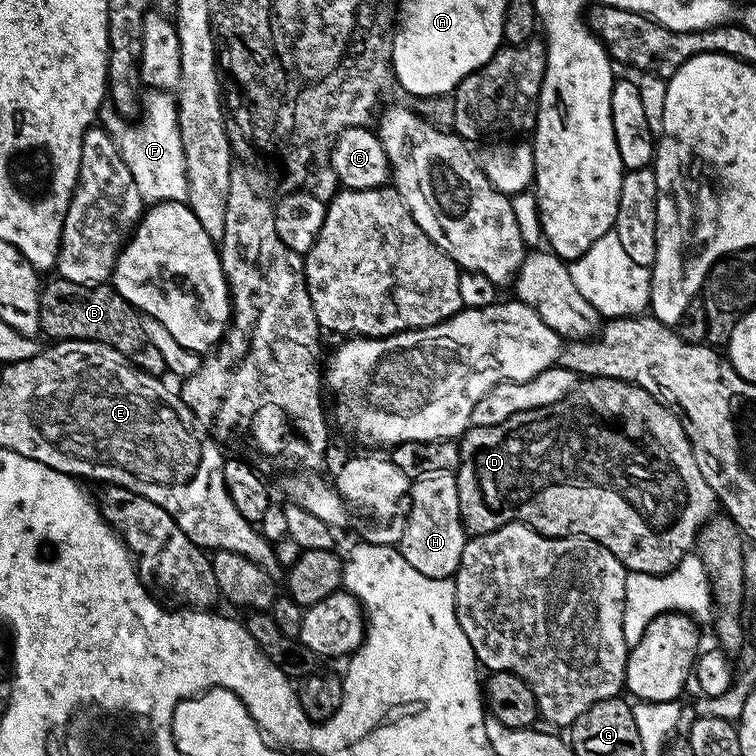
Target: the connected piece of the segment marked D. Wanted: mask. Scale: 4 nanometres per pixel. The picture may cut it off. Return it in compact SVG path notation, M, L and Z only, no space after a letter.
M589 376L581 379L573 392L566 394L566 398L562 398L558 402L554 402L550 406L538 406L534 410L526 410L514 414L510 418L506 418L506 422L498 422L498 426L478 426L477 428L469 427L463 436L459 437L460 445L460 465L456 467L456 485L458 486L458 506L460 507L460 517L464 523L465 533L472 536L481 536L487 532L498 530L507 524L525 524L528 528L533 528L535 532L540 532L543 536L585 536L594 542L598 542L602 546L606 546L606 550L610 550L610 554L614 554L614 558L618 558L618 562L622 562L622 566L628 572L641 572L642 574L654 574L655 576L666 576L672 569L678 566L678 562L682 562L682 558L689 555L696 547L696 539L700 536L700 530L705 523L712 519L718 508L718 501L714 490L710 490L710 486L706 482L706 478L702 478L702 470L698 470L698 462L692 453L692 447L688 441L686 430L682 426L682 422L673 412L666 406L662 406L653 396L646 394L646 390L642 390L638 385L631 384L625 380L618 378L610 378L609 376Z

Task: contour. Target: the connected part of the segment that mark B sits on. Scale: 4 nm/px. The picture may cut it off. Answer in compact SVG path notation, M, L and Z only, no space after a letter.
M53 278L43 285L40 294L40 332L53 341L93 340L114 346L137 368L159 377L165 371L162 356L142 328L141 313L108 284L79 284Z

